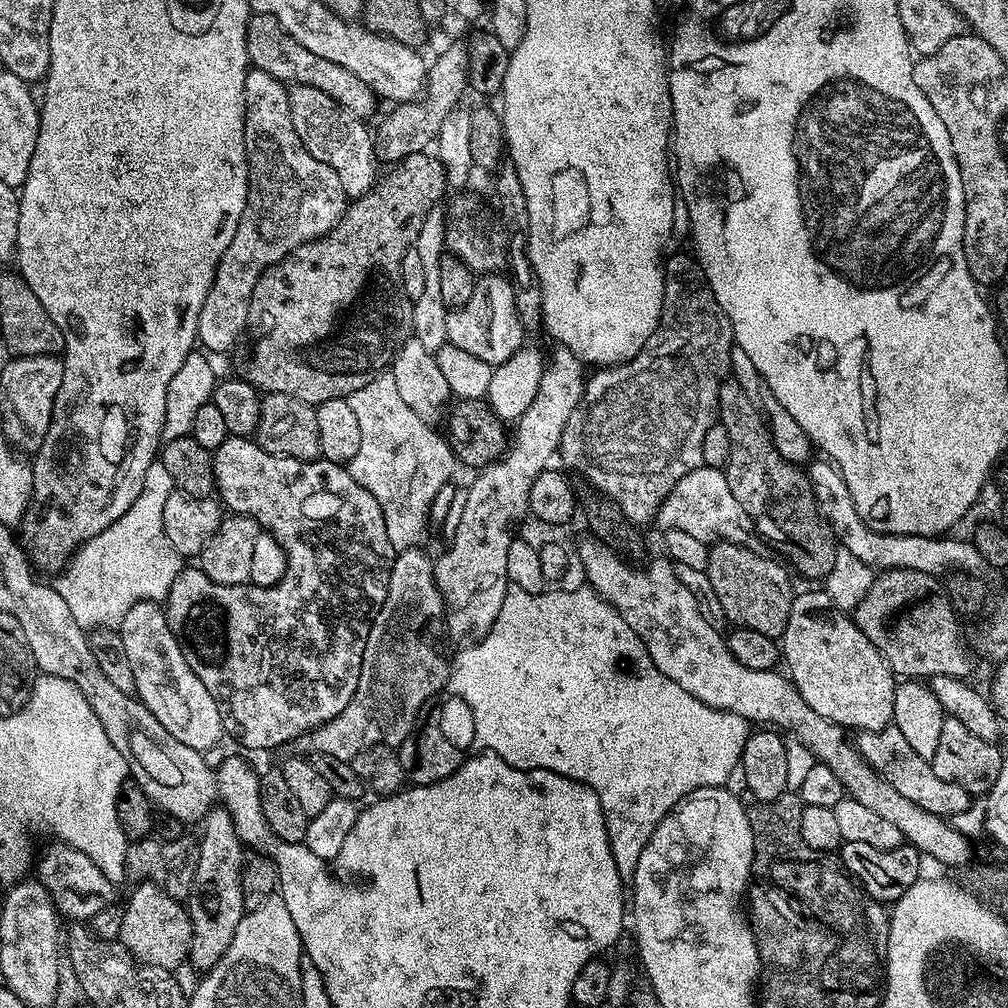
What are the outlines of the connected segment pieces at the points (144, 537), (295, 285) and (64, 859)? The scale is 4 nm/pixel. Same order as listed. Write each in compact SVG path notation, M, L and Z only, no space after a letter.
M159 462L152 463L150 470L146 470L146 478L142 478L142 490L138 498L134 498L134 506L130 506L130 510L126 510L122 518L106 526L102 534L80 545L73 552L71 559L63 565L64 573L54 581L54 587L66 602L74 622L78 622L80 628L85 630L111 628L119 625L126 610L130 610L130 606L138 602L167 601L170 586L174 586L174 578L178 578L182 567L182 558L178 550L170 546L170 538L166 538L166 530L162 526L162 509L166 506L166 498L170 498L173 491L172 479L170 473L166 471L166 466Z
M427 151L415 152L406 157L406 159L393 163L388 173L381 175L377 179L373 187L364 196L353 199L347 205L342 214L339 224L331 228L324 236L315 240L310 240L303 244L301 248L297 248L290 257L290 265L292 264L292 312L280 312L284 308L284 304L276 296L267 296L263 290L257 291L252 297L251 307L254 309L248 313L248 327L246 329L246 341L248 340L248 357L244 360L243 379L247 380L253 388L261 393L277 392L278 394L286 394L295 400L301 400L303 404L311 404L313 406L322 402L330 402L331 400L343 400L350 394L354 394L354 390L362 390L362 386L369 384L374 377L381 375L391 365L396 351L412 336L412 303L408 299L406 290L402 286L402 258L406 258L406 254L416 243L419 231L422 230L422 224L426 221L426 216L430 214L430 210L437 207L441 203L444 192L448 188L447 172L443 168L442 162L436 154L430 154Z
M61 842L49 843L50 846L44 853L39 854L34 864L34 872L38 877L42 886L46 886L46 890L50 894L50 898L54 902L56 911L61 917L67 918L72 922L88 922L91 916L96 916L100 912L100 896L112 896L118 891L117 885L110 882L110 878L106 878L102 874L102 870L98 868L81 850L76 850L74 846Z

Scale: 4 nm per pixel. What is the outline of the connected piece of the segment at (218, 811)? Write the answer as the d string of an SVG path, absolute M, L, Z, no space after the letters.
M223 806L209 808L202 821L204 833L198 836L196 854L196 873L192 883L186 907L192 920L192 945L188 951L188 960L196 968L213 968L226 954L238 922L245 914L242 886L240 885L240 867L244 861L245 845L240 845L241 829L234 826L234 818Z

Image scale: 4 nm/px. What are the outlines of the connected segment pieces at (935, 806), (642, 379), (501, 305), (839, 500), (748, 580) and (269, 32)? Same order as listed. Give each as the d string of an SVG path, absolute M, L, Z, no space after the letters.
M895 726L883 728L880 732L861 732L855 737L854 747L859 752L864 763L876 771L876 775L882 777L902 798L914 802L914 806L922 806L930 814L941 818L955 818L973 807L974 800L970 793L962 786L954 782L946 782L938 778L932 769L932 761L921 758L907 744L902 730Z
M677 251L677 256L669 255L663 261L664 266L664 297L662 298L662 310L660 311L660 324L656 327L655 334L648 339L646 346L640 349L638 355L634 359L629 360L626 364L618 364L615 366L604 366L587 377L584 393L578 402L576 411L570 414L570 418L566 422L566 430L560 439L558 456L564 459L563 467L565 469L573 468L578 475L588 475L588 480L597 488L597 493L603 494L607 499L616 503L625 516L632 521L633 525L641 526L653 519L656 509L660 507L668 491L675 486L679 480L686 474L690 474L690 470L701 467L703 465L702 444L705 441L706 430L709 430L712 424L717 423L718 417L718 390L720 384L724 380L729 379L730 372L728 367L732 364L732 352L734 353L734 341L732 338L732 327L730 322L725 318L722 306L718 306L718 302L714 298L714 290L710 290L710 282L706 282L706 274L702 270L702 266L696 261L695 255L686 251Z
M484 274L477 279L474 294L470 294L470 302L460 308L449 311L446 330L447 343L458 346L458 350L466 350L466 354L474 354L474 358L482 358L482 362L490 365L506 362L519 348L525 347L526 333L516 313L516 288L513 281L504 274Z
M816 458L807 465L807 468L806 480L811 487L813 496L816 498L816 506L820 509L821 516L831 526L839 547L850 550L866 566L875 570L913 568L915 572L925 572L928 576L940 574L943 568L981 567L982 561L978 550L967 539L948 540L952 538L903 536L902 534L890 534L889 532L875 532L856 513L856 507L852 501L850 490L844 481L844 476L835 464L824 458Z
M713 543L708 549L706 569L710 586L714 586L714 594L718 594L718 602L722 602L725 617L735 627L758 630L758 634L780 638L790 618L794 595L792 580L788 577L789 569L779 559L759 556L754 549L743 544Z
M257 12L249 15L246 50L249 65L257 72L273 76L281 85L305 84L315 90L325 91L335 102L361 118L369 118L368 116L376 112L378 97L368 89L366 82L350 74L346 66L338 66L334 62L326 62L326 58L318 58L318 54L310 54L310 50L306 50L306 46L302 46L295 38L286 34L280 23L270 14Z

